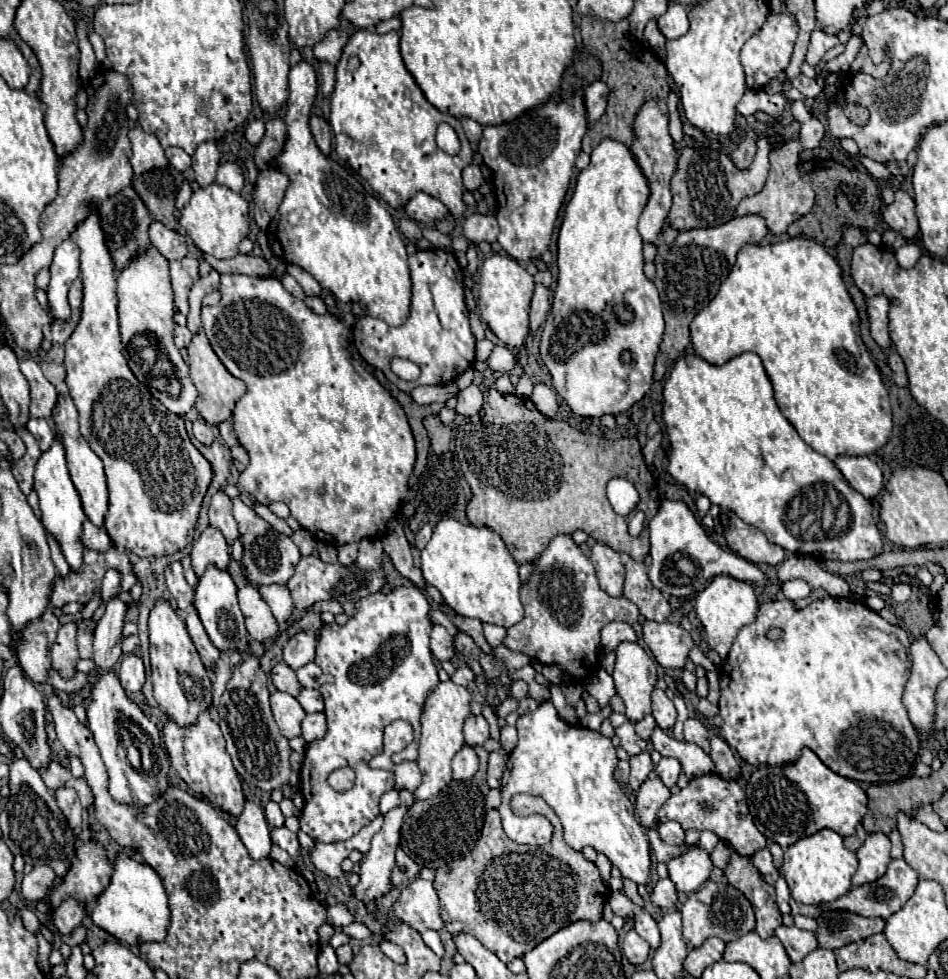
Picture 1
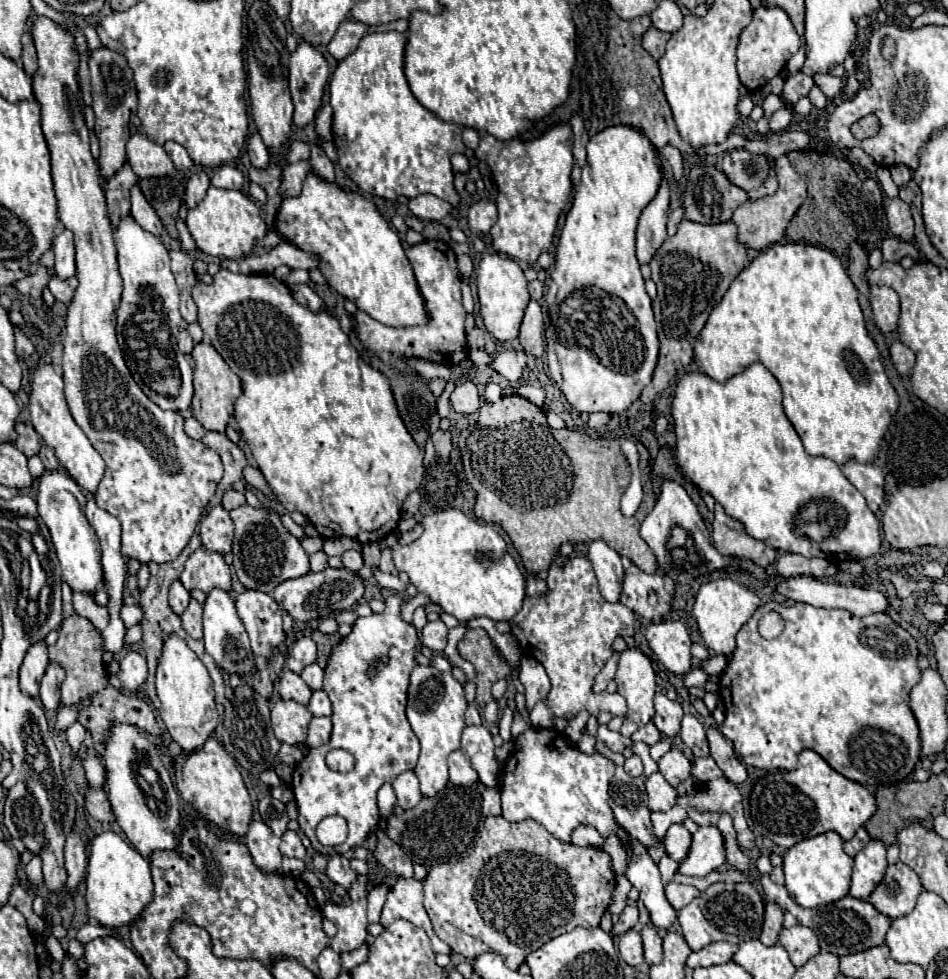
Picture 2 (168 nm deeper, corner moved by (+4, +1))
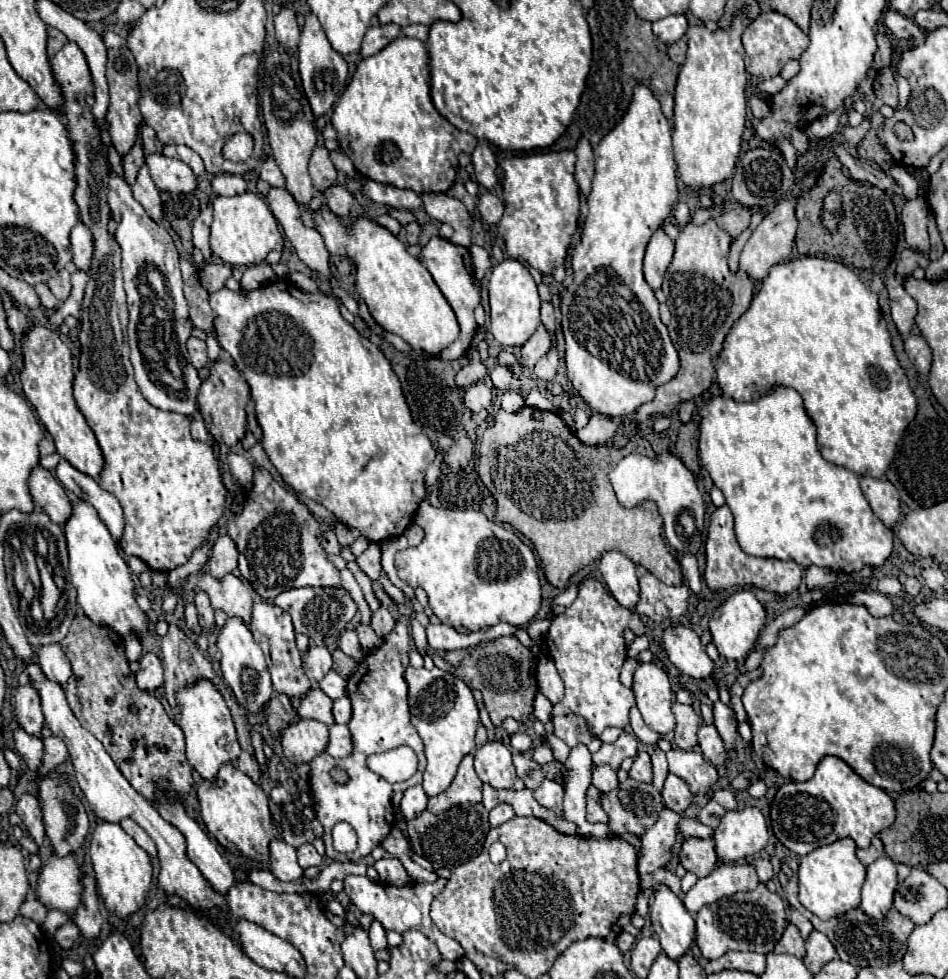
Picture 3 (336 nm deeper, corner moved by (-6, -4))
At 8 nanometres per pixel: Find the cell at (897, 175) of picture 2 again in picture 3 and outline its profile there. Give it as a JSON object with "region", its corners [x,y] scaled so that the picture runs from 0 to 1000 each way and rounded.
{"region":[[[973,201],[966,204],[958,204],[951,212],[951,229],[954,229],[954,241],[962,255],[970,259],[979,259],[981,245],[979,245],[979,208]]]}

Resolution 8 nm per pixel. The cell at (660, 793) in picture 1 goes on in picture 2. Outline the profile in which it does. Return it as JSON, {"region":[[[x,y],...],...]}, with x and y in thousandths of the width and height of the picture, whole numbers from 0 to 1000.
{"region":[[[690,790],[681,796],[681,810],[686,828],[707,828],[715,814],[713,806],[698,794],[698,790]]]}

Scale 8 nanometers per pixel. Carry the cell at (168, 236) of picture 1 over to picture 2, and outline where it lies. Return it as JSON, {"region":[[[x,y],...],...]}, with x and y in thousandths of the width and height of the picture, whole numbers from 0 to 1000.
{"region":[[[139,191],[139,201],[137,201],[137,207],[139,207],[139,222],[141,226],[146,226],[146,230],[150,230],[150,234],[154,234],[156,238],[162,238],[167,244],[171,244],[171,226],[169,222],[165,220],[165,216],[156,209],[156,205],[152,203],[150,195],[143,191]]]}

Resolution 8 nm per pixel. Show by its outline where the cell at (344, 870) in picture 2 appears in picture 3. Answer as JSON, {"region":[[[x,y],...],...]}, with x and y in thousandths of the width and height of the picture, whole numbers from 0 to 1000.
{"region":[[[367,895],[363,899],[363,907],[365,907],[365,913],[369,915],[371,923],[384,932],[384,934],[390,934],[395,940],[399,940],[405,950],[416,950],[420,954],[426,954],[430,950],[443,950],[449,958],[454,958],[468,981],[485,981],[489,977],[489,968],[485,966],[485,962],[481,962],[479,958],[466,954],[460,944],[456,942],[454,938],[454,923],[456,919],[468,909],[468,903],[470,903],[470,897],[462,897],[460,901],[454,901],[454,903],[443,903],[443,901],[432,901],[424,907],[420,905],[407,905],[407,903],[399,903],[399,901],[390,901],[386,895]]]}

